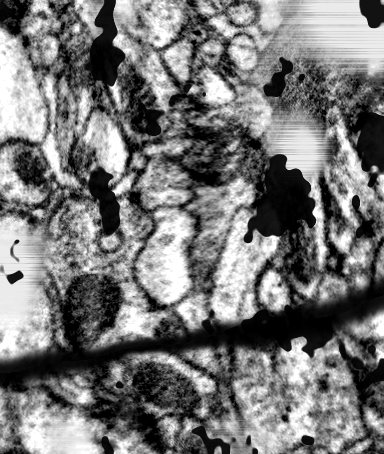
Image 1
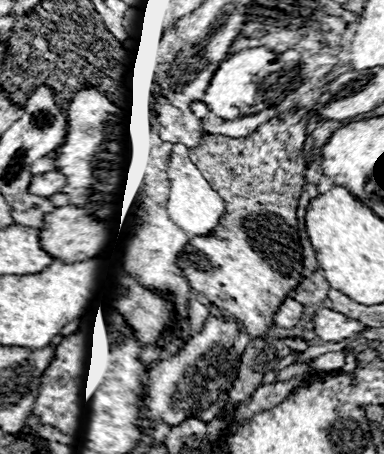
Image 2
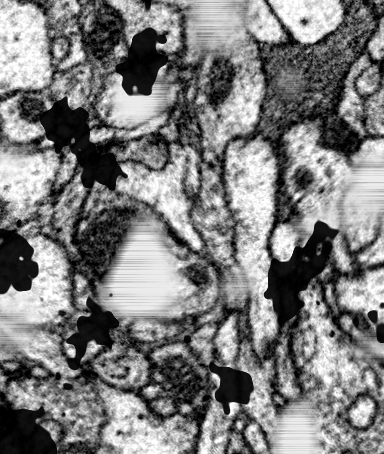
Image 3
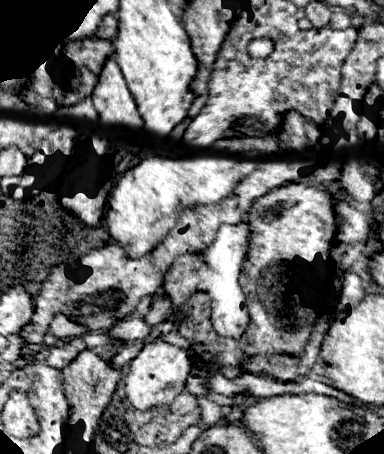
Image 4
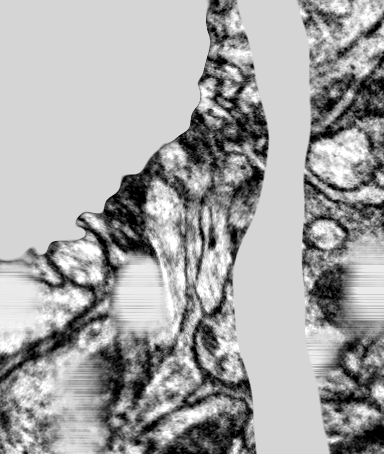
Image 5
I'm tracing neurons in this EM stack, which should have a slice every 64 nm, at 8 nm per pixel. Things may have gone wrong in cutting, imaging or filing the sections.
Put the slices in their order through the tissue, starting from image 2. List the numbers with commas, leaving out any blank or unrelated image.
2, 1, 5, 4, 3

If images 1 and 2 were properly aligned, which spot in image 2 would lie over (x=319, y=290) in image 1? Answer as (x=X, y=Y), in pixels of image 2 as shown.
(x=85, y=218)

